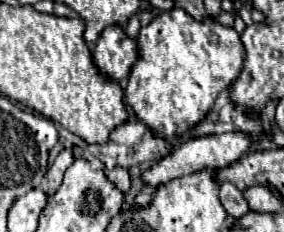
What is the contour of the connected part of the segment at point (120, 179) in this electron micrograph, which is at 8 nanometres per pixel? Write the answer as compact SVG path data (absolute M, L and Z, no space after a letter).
M124 168L110 170L110 172L108 172L108 178L110 178L110 182L114 182L116 188L122 190L124 194L130 190L130 176L128 176L128 170L124 170Z

